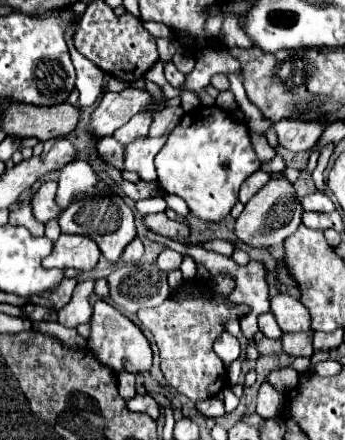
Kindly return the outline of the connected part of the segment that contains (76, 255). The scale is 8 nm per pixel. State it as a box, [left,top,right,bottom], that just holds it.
[43,233,99,271]

